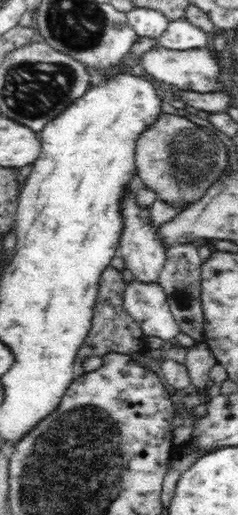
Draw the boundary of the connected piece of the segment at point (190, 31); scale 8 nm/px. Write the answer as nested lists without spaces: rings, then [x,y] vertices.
[[[184,16],[169,21],[166,32],[163,32],[157,40],[160,45],[169,49],[199,49],[208,44],[208,33]]]

